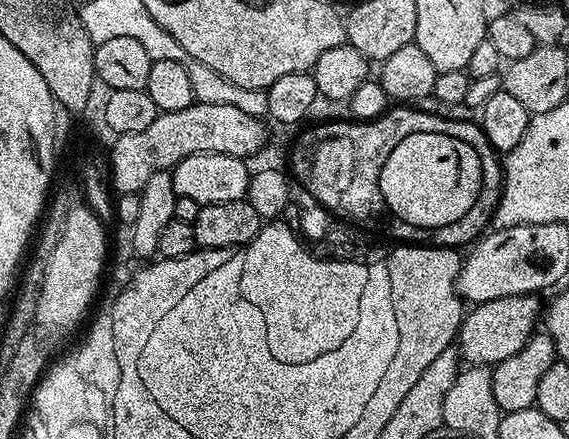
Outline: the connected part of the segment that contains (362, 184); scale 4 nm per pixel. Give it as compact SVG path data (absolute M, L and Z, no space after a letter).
M392 106L377 120L353 122L351 119L332 120L329 124L316 124L308 128L296 140L292 148L291 175L295 183L309 192L315 203L328 209L333 216L347 220L365 229L376 224L376 216L380 216L380 196L376 196L376 188L380 184L380 176L376 173L376 164L384 164L394 150L396 140L404 136L404 132L425 132L436 134L452 132L452 136L464 136L468 144L476 144L476 152L484 156L484 164L488 164L488 176L484 176L484 196L480 196L480 204L468 212L468 220L460 220L460 224L452 224L450 234L442 240L443 247L459 249L460 244L467 245L477 239L481 231L480 224L488 224L500 200L502 187L502 164L495 148L490 146L486 134L479 123L468 120L447 120L444 116L435 116L432 112L419 112L416 106Z

